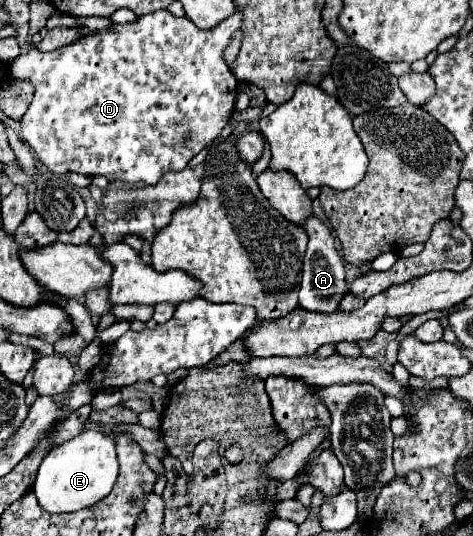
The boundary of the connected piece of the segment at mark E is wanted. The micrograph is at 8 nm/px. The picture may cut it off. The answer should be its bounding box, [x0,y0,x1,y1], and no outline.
[33,430,117,514]

